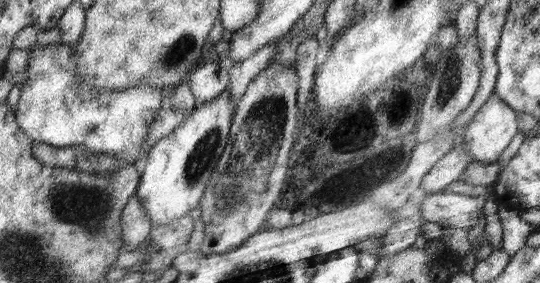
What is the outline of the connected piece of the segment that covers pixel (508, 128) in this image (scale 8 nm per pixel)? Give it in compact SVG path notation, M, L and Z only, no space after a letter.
M493 92L465 131L466 148L474 161L488 164L499 161L515 139L518 123L519 113Z

